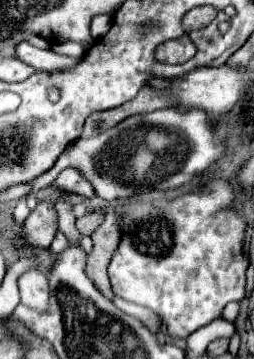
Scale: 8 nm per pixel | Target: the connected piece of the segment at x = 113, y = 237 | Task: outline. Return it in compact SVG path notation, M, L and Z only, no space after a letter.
M109 213L103 221L101 227L95 229L95 233L91 235L93 239L93 249L87 255L87 265L85 265L85 273L89 279L93 279L95 287L105 293L105 299L113 299L113 291L109 285L109 277L107 277L107 265L113 257L113 251L119 245L119 217Z

